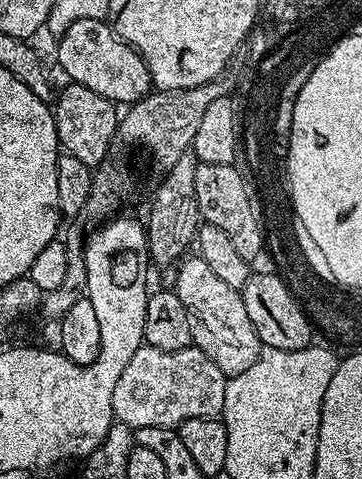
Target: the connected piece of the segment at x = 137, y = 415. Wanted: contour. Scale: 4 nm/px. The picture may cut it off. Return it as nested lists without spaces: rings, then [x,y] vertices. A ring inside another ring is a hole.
[[[142,344],[136,355],[133,355],[129,360],[128,367],[124,371],[120,371],[120,379],[116,379],[116,391],[112,391],[112,407],[114,408],[115,418],[119,422],[130,425],[135,430],[140,427],[156,427],[157,429],[173,429],[182,424],[188,419],[200,419],[201,417],[218,417],[224,407],[224,387],[226,386],[228,378],[225,373],[220,371],[220,367],[216,367],[216,363],[212,363],[212,359],[208,359],[208,355],[201,353],[199,349],[188,348],[180,351],[160,351],[156,347],[148,344]]]

